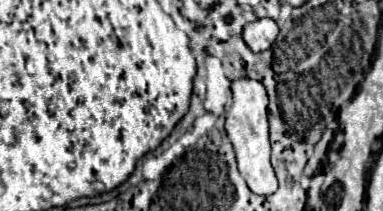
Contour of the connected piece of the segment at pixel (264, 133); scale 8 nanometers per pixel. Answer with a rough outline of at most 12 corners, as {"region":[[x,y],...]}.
{"region":[[233,81],[225,133],[253,193],[277,191],[267,91]]}

